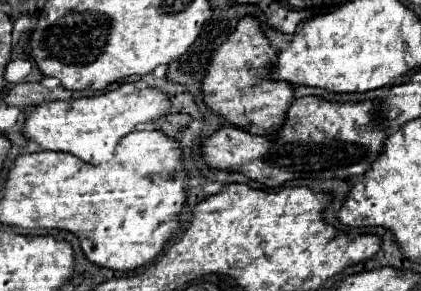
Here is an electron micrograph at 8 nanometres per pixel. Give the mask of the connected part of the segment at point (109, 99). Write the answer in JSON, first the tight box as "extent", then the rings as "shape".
{"extent":[23,83,171,163],"shape":[[[121,83],[117,89],[79,97],[71,101],[51,101],[41,103],[35,111],[27,113],[23,135],[43,149],[65,151],[87,163],[103,163],[113,157],[119,141],[137,129],[137,125],[153,123],[159,117],[171,113],[171,99],[157,87],[139,89],[137,83]]]}

